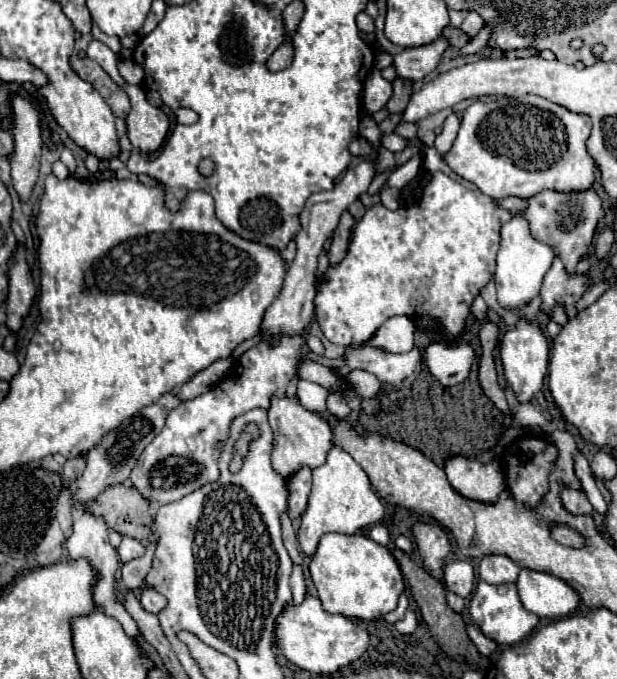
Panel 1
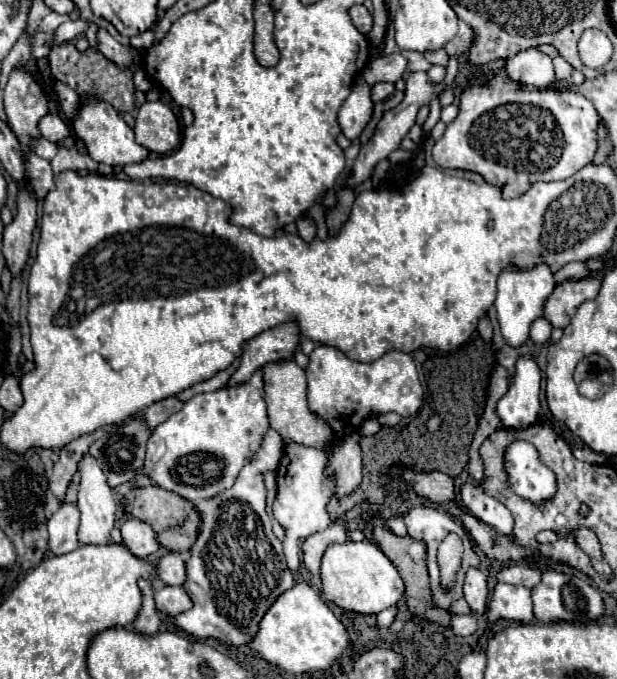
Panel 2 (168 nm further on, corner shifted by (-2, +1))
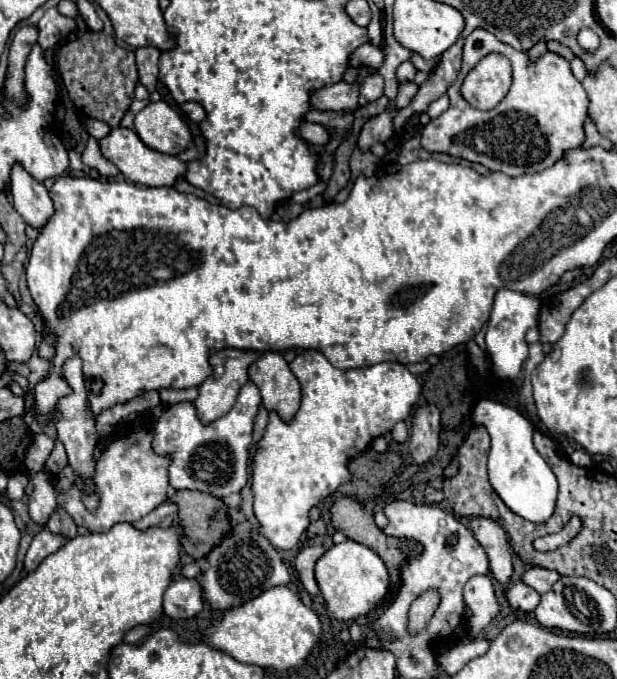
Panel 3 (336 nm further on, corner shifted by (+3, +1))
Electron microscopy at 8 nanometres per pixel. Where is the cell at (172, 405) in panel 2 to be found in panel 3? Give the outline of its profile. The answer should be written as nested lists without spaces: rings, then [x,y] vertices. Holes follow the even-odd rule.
[[[55,441],[55,447],[53,447],[53,451],[51,451],[51,455],[49,455],[47,463],[45,463],[45,469],[47,469],[49,473],[55,475],[55,473],[59,473],[65,465],[67,465],[67,453],[65,453],[65,447],[63,447],[61,441]]]

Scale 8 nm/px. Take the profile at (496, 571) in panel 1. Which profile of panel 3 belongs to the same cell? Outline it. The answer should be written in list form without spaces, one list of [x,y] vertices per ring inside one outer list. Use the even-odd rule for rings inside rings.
[[[531,567],[529,571],[525,571],[523,573],[523,577],[521,577],[521,581],[523,583],[527,583],[529,587],[533,587],[537,593],[547,593],[547,591],[551,591],[551,585],[555,583],[555,581],[559,581],[559,573],[555,573],[555,571],[551,571],[551,569],[545,569],[545,567]]]

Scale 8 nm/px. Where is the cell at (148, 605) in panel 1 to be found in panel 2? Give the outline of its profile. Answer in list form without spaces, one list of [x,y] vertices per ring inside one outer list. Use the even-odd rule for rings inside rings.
[[[162,587],[160,591],[154,593],[154,601],[156,601],[156,609],[170,617],[192,607],[192,601],[182,587]]]

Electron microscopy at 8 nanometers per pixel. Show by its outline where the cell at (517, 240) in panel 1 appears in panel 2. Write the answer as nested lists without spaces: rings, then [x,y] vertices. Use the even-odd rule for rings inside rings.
[[[538,263],[532,269],[520,269],[518,265],[508,265],[498,277],[498,297],[494,301],[498,311],[498,323],[504,339],[518,347],[528,339],[528,329],[534,319],[542,317],[542,303],[554,289],[554,275],[548,265]]]

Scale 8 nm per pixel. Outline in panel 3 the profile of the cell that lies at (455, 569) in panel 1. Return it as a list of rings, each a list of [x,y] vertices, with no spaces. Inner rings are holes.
[[[475,575],[467,581],[465,603],[473,611],[473,617],[469,619],[469,633],[471,637],[477,637],[479,631],[499,613],[493,583],[487,575]]]

